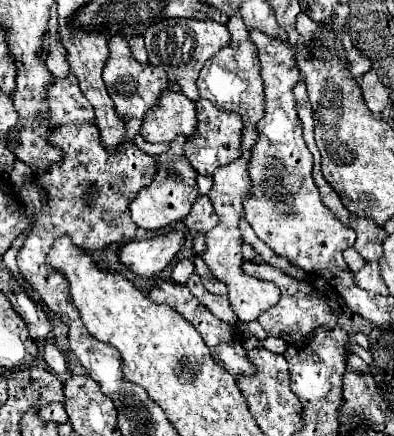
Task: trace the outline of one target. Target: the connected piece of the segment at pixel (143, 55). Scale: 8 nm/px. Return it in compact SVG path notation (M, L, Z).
M135 36L129 40L129 46L133 50L133 56L141 62L141 64L147 64L147 50L145 50L145 44L143 44L143 36Z

